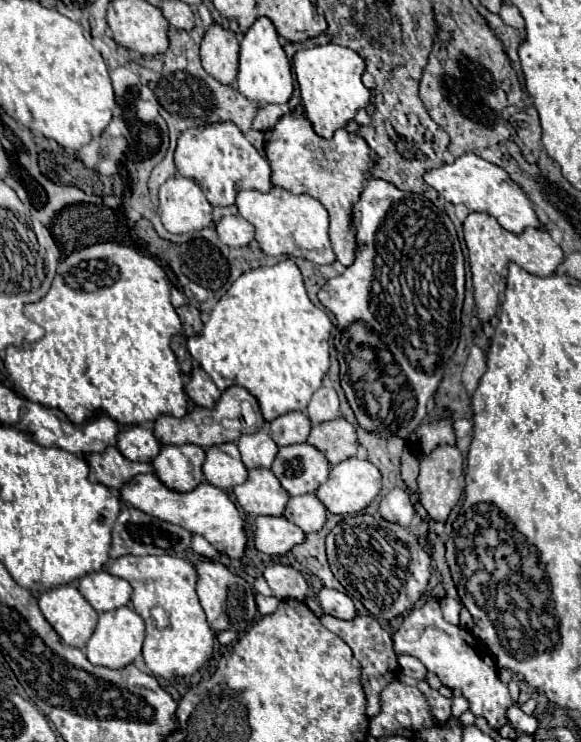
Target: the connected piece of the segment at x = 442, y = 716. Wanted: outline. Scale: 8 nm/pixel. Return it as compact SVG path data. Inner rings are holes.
M419 679L419 681L417 681L417 687L419 687L419 689L423 691L423 695L427 697L427 703L429 703L429 707L431 707L431 711L435 719L437 719L437 723L449 721L452 717L452 699L443 697L443 695L441 695L437 689L433 689L425 679Z

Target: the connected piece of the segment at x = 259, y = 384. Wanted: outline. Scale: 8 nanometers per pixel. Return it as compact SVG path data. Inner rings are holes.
M285 259L273 267L243 273L213 307L203 331L187 339L187 349L221 391L233 385L245 387L259 401L263 421L271 423L279 415L307 409L311 395L321 387L329 369L329 333L331 319L309 301L297 265Z

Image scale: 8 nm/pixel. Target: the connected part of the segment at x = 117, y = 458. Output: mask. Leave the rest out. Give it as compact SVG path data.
M109 445L105 453L91 453L85 459L89 465L89 479L103 483L109 489L119 489L137 473L153 473L151 463L133 463L125 459L113 445Z

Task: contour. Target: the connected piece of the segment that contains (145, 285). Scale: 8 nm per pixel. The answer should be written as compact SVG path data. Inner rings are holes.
M97 243L73 251L59 263L49 293L41 301L29 303L23 313L45 329L45 337L31 343L29 349L7 349L9 381L25 399L61 409L75 425L97 419L101 413L123 427L147 425L159 415L183 417L187 413L181 369L169 347L171 337L181 331L181 321L169 301L169 279L151 257L117 243Z

